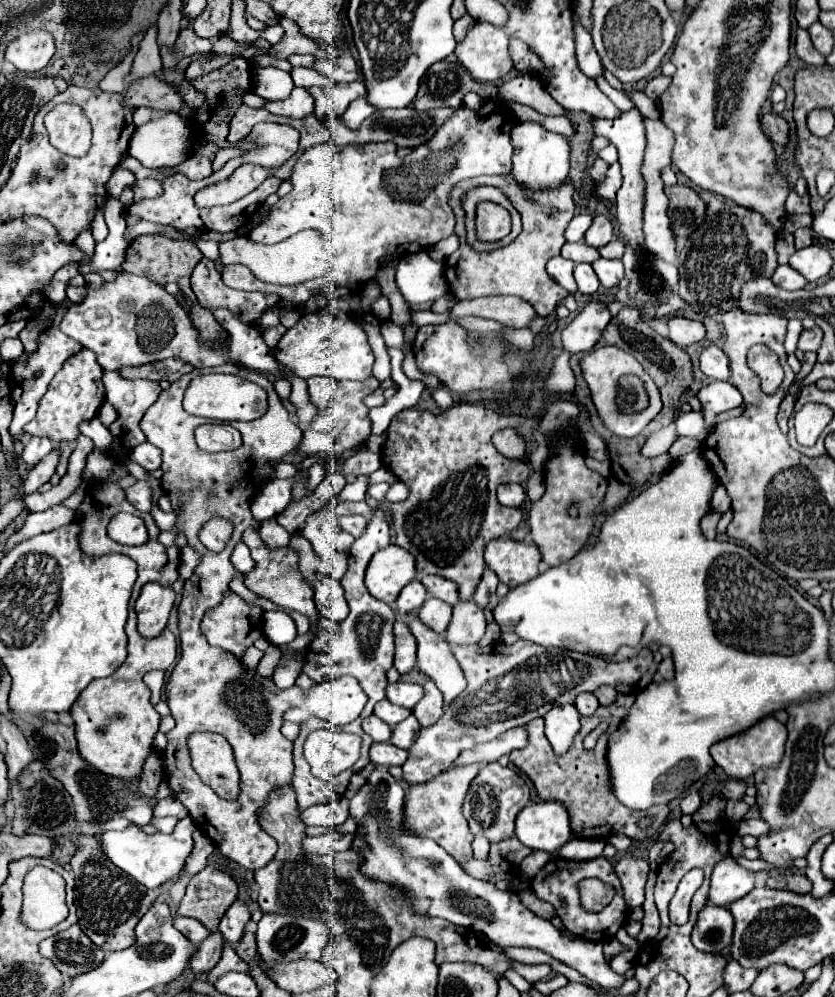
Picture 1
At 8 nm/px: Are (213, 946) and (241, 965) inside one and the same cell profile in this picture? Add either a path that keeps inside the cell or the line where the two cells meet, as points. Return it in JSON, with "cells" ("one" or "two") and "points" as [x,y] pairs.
{"cells":"two","points":[[209,971],[211,971],[217,965],[217,962],[219,962],[219,960],[221,959],[224,950],[224,943],[226,941]]}

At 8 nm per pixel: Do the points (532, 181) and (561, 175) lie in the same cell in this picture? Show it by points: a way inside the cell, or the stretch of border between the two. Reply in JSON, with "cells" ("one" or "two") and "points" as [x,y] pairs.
{"cells":"one","points":[[546,178]]}

